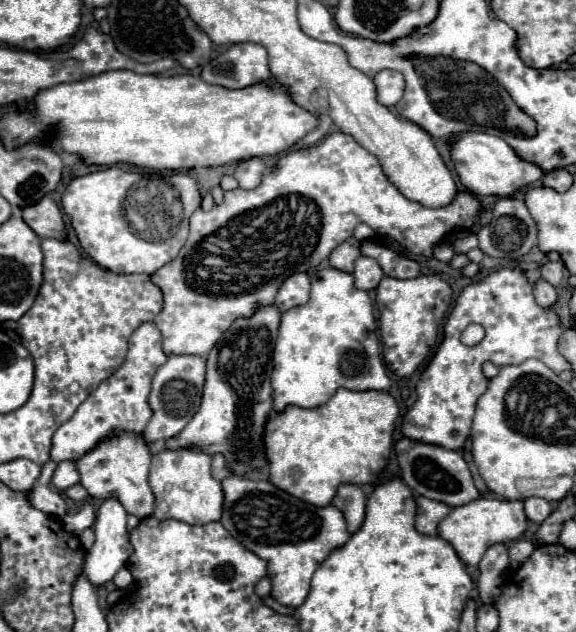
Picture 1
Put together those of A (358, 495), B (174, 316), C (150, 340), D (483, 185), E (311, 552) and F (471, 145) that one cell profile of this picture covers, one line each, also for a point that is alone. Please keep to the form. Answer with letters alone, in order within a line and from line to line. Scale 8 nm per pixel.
A
B
C
D F
E

